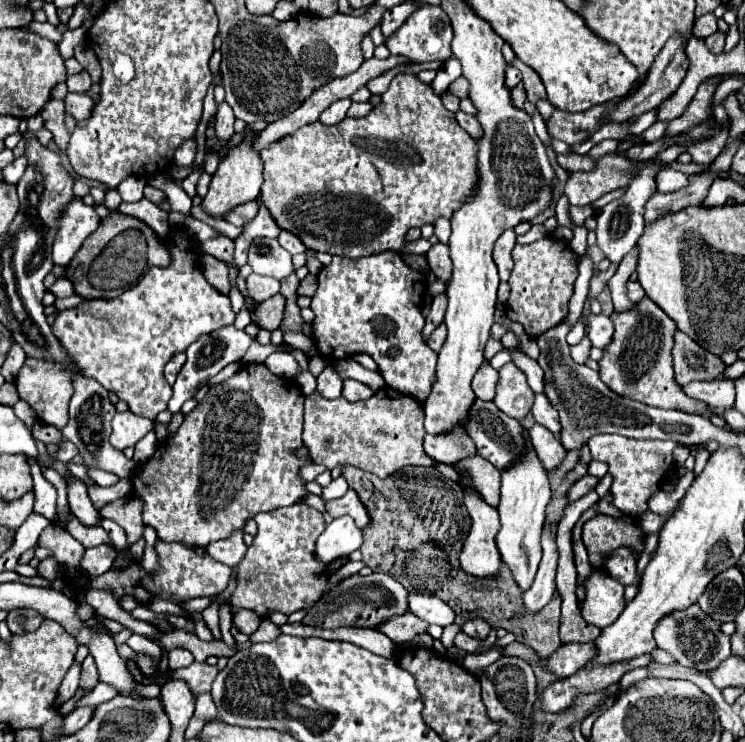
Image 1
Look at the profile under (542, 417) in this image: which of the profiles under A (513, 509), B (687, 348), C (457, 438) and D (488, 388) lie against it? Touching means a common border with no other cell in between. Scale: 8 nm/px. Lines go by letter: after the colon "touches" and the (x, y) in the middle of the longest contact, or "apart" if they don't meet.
A: apart
B: apart
C: apart
D: apart

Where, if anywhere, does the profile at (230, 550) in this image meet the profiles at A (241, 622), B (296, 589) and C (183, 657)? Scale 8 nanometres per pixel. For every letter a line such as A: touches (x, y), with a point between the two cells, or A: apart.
A: apart
B: touches (242, 558)
C: apart

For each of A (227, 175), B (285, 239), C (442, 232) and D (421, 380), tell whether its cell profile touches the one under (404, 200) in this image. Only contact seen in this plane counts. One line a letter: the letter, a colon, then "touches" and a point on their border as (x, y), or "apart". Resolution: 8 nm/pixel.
A: touches (261, 173)
B: touches (296, 237)
C: touches (442, 217)
D: touches (379, 253)

